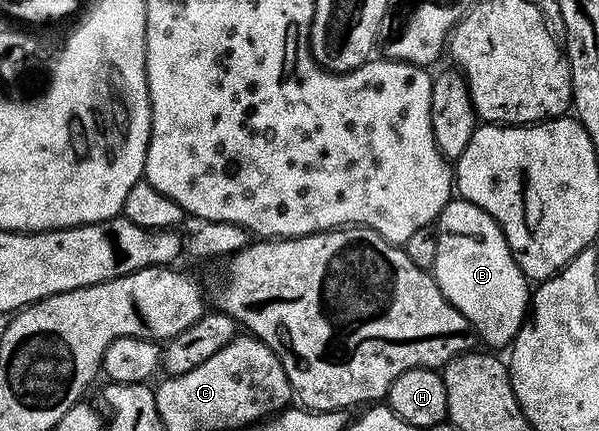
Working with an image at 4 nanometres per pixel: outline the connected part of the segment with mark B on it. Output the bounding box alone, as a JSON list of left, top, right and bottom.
[433,198,533,349]

